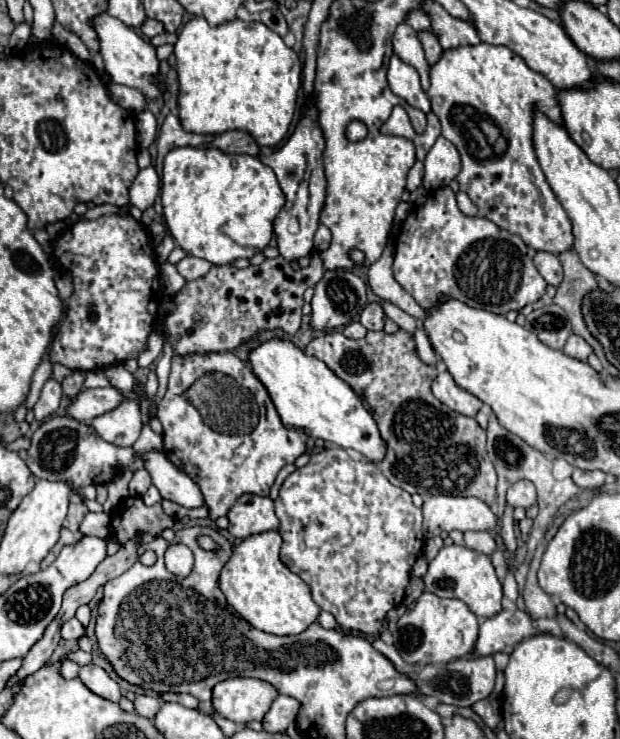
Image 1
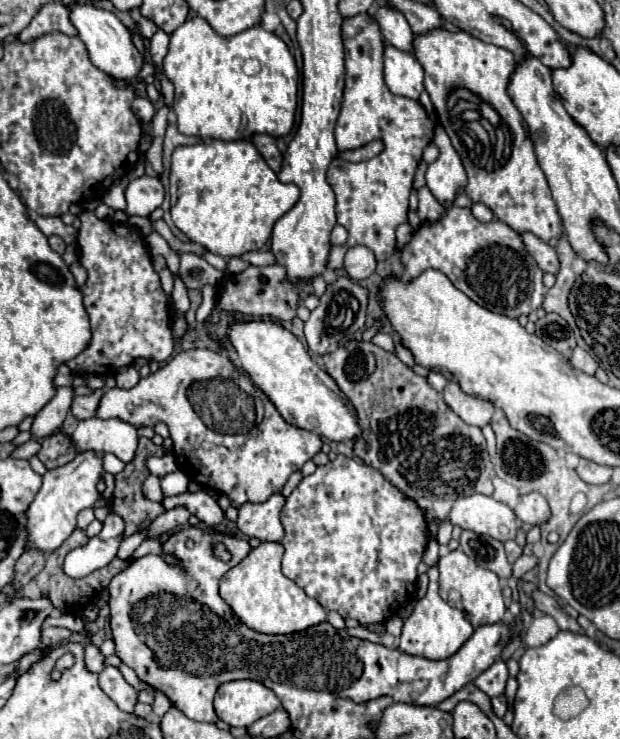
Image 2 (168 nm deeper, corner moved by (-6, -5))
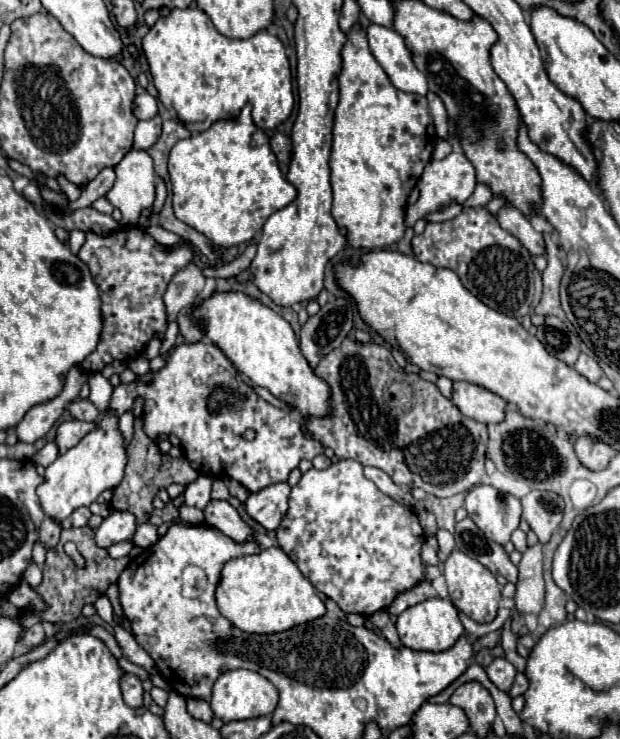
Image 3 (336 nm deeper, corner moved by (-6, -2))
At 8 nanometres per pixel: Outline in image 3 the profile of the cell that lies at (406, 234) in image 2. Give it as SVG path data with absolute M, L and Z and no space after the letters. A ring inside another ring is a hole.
M452 152L444 160L430 160L428 166L424 168L422 176L420 176L420 182L418 182L420 198L416 200L416 204L407 207L405 226L412 226L420 218L426 218L432 212L442 210L444 206L462 204L474 192L474 186L476 186L474 166L462 152Z

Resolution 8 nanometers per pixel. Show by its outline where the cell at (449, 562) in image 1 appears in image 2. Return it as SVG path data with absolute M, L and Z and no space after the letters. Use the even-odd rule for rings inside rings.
M462 549L450 551L444 557L440 557L438 571L440 571L440 595L442 595L442 599L446 599L450 605L462 609L474 627L498 623L504 619L506 605L504 605L504 597L502 597L502 585L500 585L500 579L496 573L480 567Z

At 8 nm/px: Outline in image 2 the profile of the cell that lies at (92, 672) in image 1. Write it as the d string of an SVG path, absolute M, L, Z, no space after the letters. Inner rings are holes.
M106 667L102 673L98 673L98 685L122 711L134 711L138 693L124 681L122 673L116 667Z

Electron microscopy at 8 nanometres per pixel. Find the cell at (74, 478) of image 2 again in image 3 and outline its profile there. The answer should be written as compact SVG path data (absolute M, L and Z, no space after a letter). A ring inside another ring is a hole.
M108 408L102 412L92 432L88 432L76 446L58 456L46 468L46 482L38 488L38 496L46 516L62 522L64 518L68 518L68 514L72 514L72 510L90 506L98 498L98 494L102 494L104 490L112 490L122 482L126 462L126 442L118 426L118 416L112 408Z

